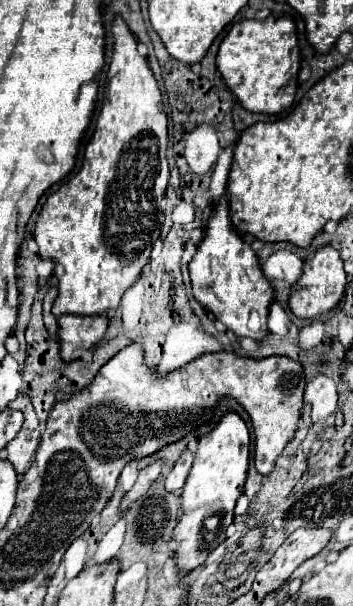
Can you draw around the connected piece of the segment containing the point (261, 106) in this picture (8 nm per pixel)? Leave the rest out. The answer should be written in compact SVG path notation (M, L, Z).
M269 16L265 20L241 20L233 24L219 46L217 68L227 88L237 96L245 110L261 114L279 114L287 110L295 100L301 68L293 18Z

